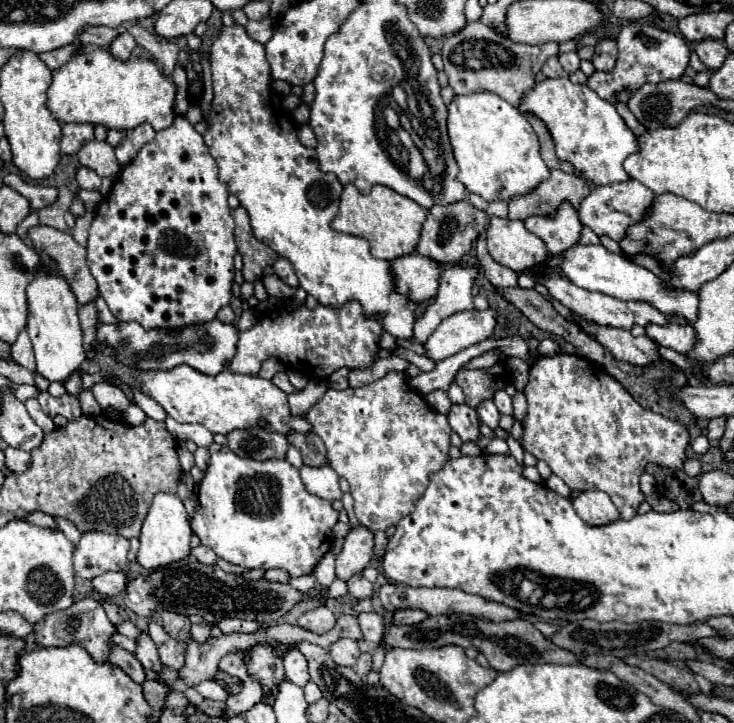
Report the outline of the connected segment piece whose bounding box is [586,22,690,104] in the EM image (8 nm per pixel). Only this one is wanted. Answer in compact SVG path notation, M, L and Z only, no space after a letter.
M630 22L622 26L616 42L618 42L618 60L614 70L594 72L592 76L588 76L586 82L602 100L610 104L628 102L632 94L648 82L660 84L668 80L678 80L686 72L690 48L686 40L682 36L676 36L674 32L666 32L644 22Z

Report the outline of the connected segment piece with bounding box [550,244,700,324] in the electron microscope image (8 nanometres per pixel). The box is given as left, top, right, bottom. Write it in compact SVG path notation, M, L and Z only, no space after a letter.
M602 244L596 246L572 246L570 250L564 250L558 256L552 256L550 260L552 266L558 266L564 276L568 276L576 286L584 288L584 290L594 290L594 292L602 292L608 296L614 296L618 300L636 300L636 302L648 302L650 306L658 308L664 316L672 318L672 316L680 316L684 318L688 324L696 322L698 316L698 304L700 298L696 292L692 290L682 290L682 288L672 288L668 284L664 284L656 274L652 274L650 270L626 260L620 254L608 252Z

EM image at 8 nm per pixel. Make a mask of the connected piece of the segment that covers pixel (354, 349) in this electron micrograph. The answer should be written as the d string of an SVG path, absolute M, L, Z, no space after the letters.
M346 302L344 306L322 306L318 304L314 310L300 306L296 310L274 310L264 316L256 326L246 332L240 332L238 348L236 348L236 370L240 374L256 374L260 364L274 356L286 368L296 370L312 380L328 380L336 370L364 370L372 368L378 360L378 342L382 336L382 316L368 318L362 312L358 302Z

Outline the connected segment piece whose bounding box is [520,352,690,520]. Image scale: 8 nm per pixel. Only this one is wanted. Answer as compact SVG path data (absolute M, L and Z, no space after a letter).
M564 352L554 356L540 356L532 364L530 380L524 388L528 400L528 412L522 422L524 434L520 446L524 448L524 452L530 452L538 460L544 460L550 466L550 470L566 482L568 488L580 492L582 490L606 492L616 504L620 518L630 520L636 514L640 502L644 500L638 480L644 474L646 464L654 462L664 468L682 470L684 462L688 460L686 448L690 444L690 434L684 424L642 408L630 396L630 392L606 370L588 368L588 366L596 366L596 364L590 364L590 360L584 360L582 356L564 354Z

